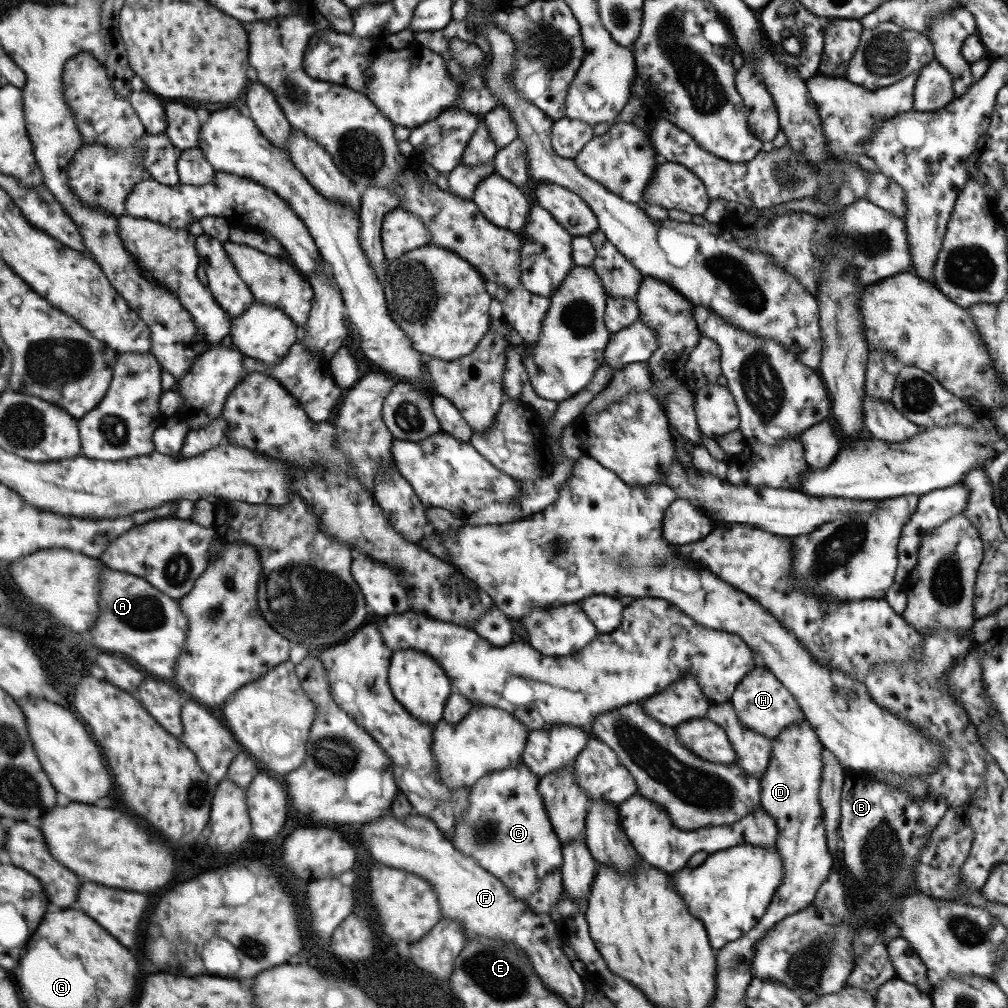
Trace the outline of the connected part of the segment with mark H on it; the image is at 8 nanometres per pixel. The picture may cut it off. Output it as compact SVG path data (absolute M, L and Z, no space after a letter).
M763 665L755 666L736 684L729 702L745 728L767 738L776 737L782 728L804 718L789 691Z

